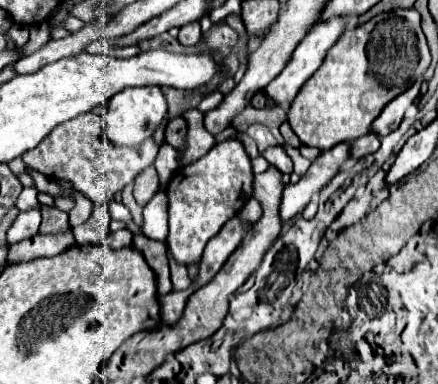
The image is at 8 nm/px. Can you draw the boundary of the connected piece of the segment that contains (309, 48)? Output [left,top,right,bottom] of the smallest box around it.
[264,17,348,107]

